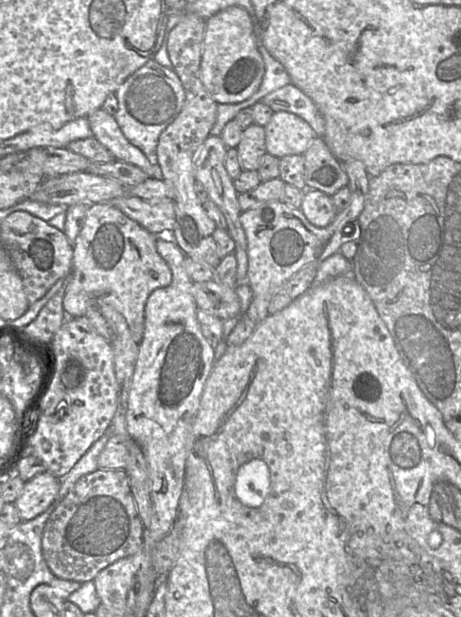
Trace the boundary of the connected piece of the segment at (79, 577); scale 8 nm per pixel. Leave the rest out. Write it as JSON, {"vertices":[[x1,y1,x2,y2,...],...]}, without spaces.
{"vertices":[[99,468,81,477,52,512,42,534,42,553,56,577,82,584,93,581,107,566,139,552,145,541,145,532,126,472]]}

